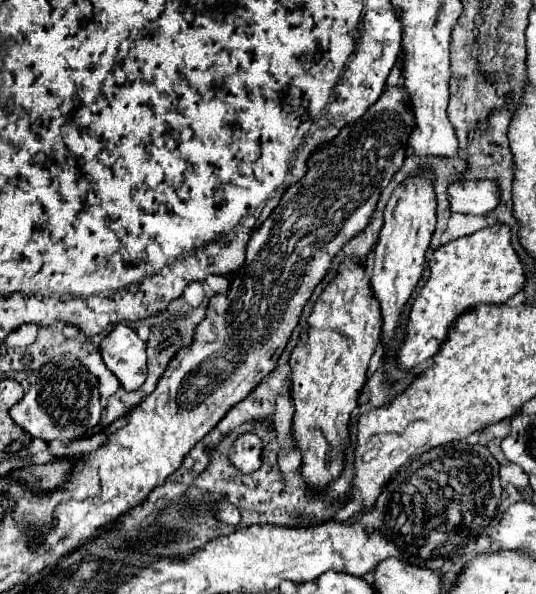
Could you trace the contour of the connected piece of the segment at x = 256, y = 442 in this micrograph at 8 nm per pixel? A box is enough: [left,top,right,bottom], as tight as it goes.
[228,434,262,474]

